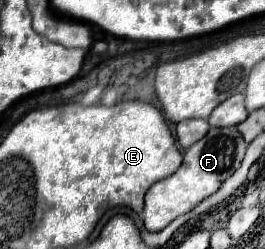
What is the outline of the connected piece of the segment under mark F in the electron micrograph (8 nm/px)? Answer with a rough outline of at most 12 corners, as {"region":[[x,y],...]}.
{"region":[[235,126],[211,128],[173,176],[147,190],[145,228],[159,232],[215,194],[241,166]]}

